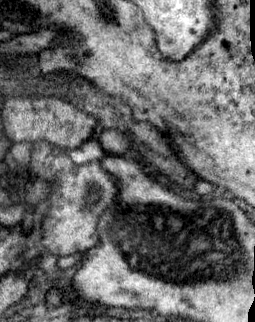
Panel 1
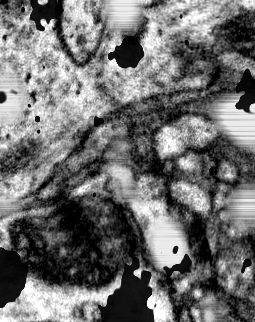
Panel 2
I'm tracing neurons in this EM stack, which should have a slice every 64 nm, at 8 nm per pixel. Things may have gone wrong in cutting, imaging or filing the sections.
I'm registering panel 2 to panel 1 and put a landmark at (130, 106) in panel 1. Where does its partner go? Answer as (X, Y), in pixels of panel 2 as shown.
(108, 111)

